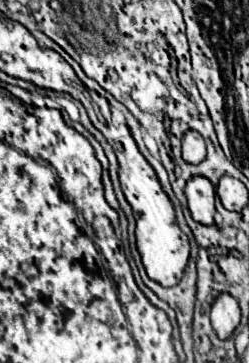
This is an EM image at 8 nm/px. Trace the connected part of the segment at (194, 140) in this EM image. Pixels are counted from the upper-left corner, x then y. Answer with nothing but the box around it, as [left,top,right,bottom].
[183,130,205,164]

